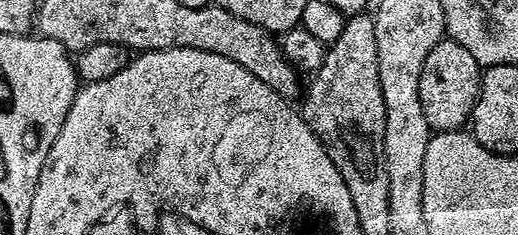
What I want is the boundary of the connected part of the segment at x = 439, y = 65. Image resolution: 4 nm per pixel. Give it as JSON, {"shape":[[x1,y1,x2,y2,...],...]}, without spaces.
{"shape":[[444,37,427,54,419,77,419,99,422,101,423,116,434,132,459,131,470,122,473,106,481,88,483,68,454,39]]}

